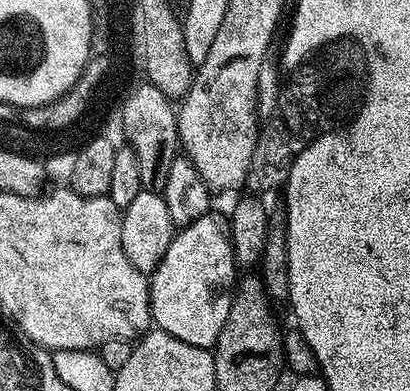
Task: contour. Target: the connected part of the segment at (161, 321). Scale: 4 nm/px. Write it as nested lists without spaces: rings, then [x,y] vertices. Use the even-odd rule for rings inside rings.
[[[203,216],[195,223],[184,226],[174,236],[173,242],[167,247],[167,255],[163,255],[149,277],[149,312],[152,324],[175,339],[207,350],[216,346],[219,331],[223,331],[223,323],[227,323],[227,311],[231,311],[235,286],[239,281],[239,270],[233,258],[233,240],[229,238],[226,222],[213,216]]]

